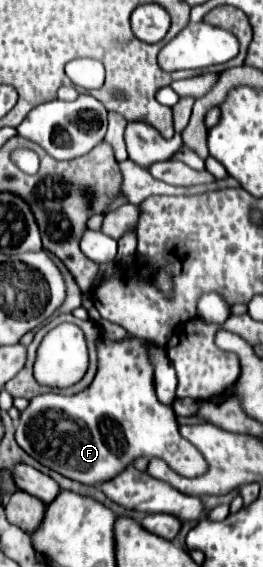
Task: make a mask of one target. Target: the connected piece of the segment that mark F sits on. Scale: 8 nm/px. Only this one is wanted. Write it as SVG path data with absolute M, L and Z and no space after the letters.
M144 340L98 342L98 372L92 384L72 396L40 394L20 412L18 446L42 466L82 484L102 484L120 474L138 456L158 456L182 476L206 472L202 454L178 432L176 412L160 404L154 392L154 368Z

